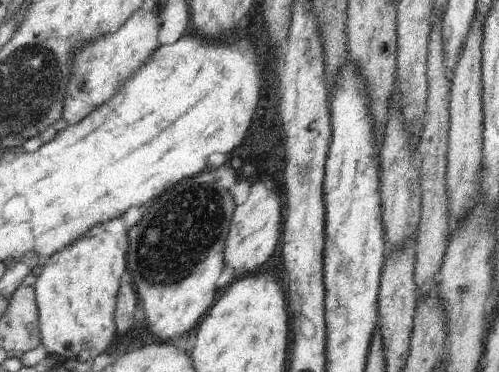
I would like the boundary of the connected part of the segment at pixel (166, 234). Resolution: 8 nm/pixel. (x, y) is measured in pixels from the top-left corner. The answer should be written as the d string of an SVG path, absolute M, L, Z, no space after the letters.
M213 170L176 183L167 189L158 201L145 208L145 213L135 226L127 231L128 251L126 274L135 292L144 303L144 325L149 332L165 342L181 342L189 332L196 330L208 309L218 298L216 280L225 266L223 249L236 205L230 193L220 186Z

